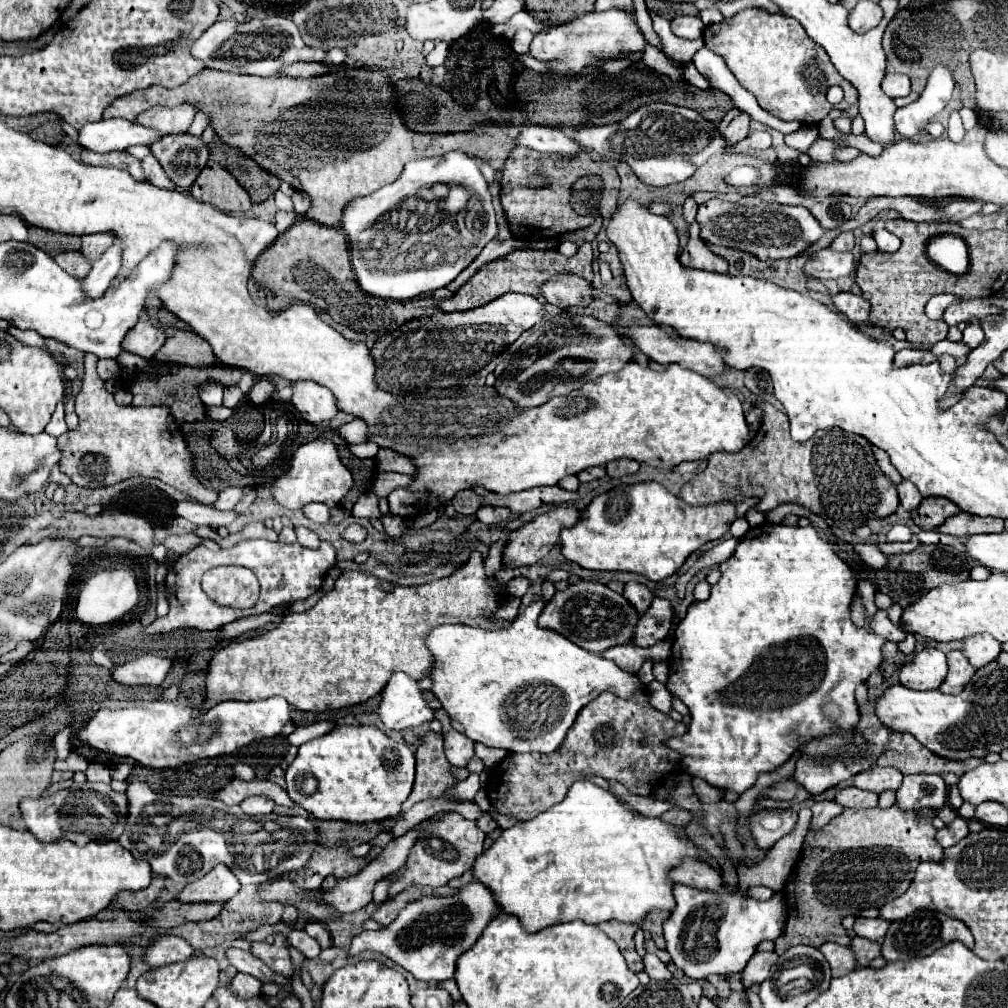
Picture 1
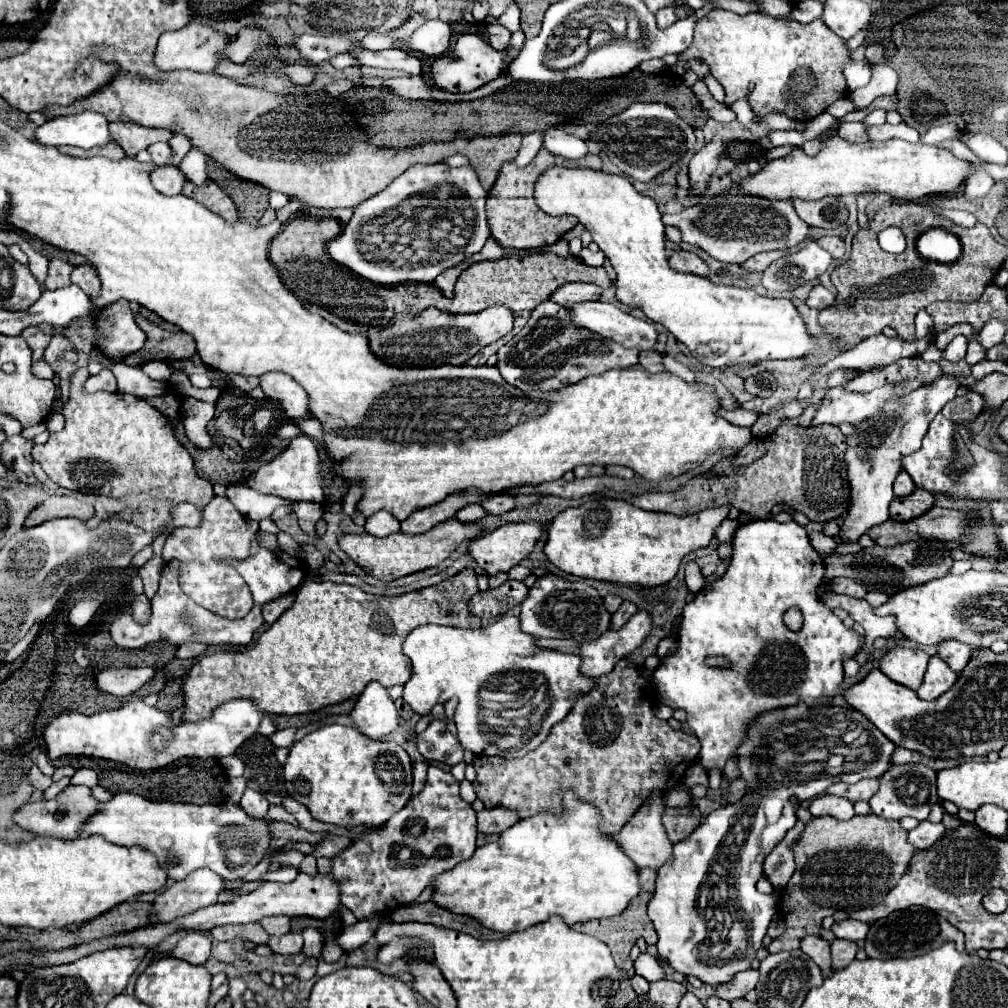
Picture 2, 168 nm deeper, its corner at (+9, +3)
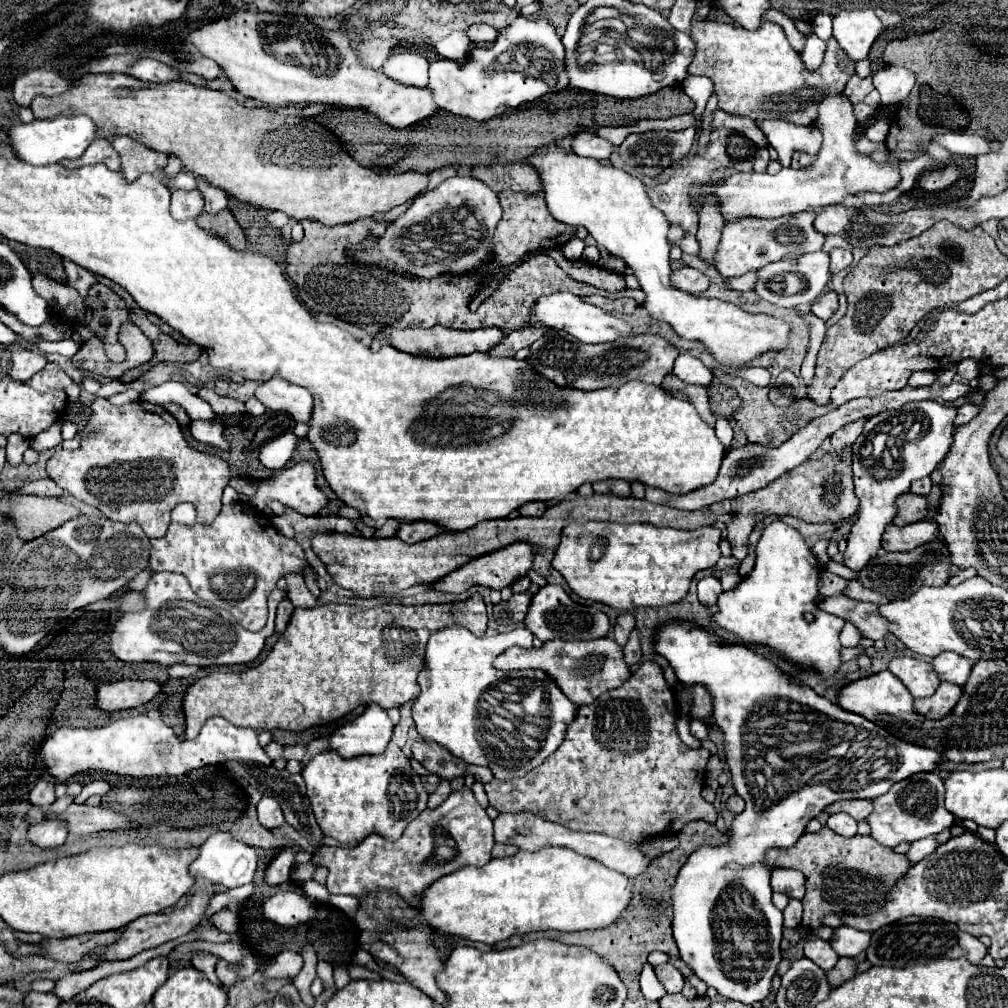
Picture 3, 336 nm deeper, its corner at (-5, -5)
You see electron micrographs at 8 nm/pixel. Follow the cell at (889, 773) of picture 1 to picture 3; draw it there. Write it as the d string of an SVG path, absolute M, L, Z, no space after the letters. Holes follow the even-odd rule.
M839 800L835 804L829 804L825 810L829 814L835 812L847 812L851 814L855 820L865 820L871 814L873 808L873 800Z

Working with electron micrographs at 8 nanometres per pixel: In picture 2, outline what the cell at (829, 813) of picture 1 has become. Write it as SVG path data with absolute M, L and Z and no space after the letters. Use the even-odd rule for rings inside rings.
M799 820L793 830L787 832L785 840L781 844L777 844L773 848L773 852L765 858L763 864L763 874L765 878L773 884L773 888L785 888L787 882L791 880L793 872L795 872L795 862L793 862L793 852L791 852L791 844L795 842L795 836L801 836L805 824Z

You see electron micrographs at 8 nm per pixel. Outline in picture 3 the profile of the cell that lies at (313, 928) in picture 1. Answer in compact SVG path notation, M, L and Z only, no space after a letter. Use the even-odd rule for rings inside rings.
M325 960L317 962L317 976L323 980L325 988L333 986L333 966L329 962L325 962Z

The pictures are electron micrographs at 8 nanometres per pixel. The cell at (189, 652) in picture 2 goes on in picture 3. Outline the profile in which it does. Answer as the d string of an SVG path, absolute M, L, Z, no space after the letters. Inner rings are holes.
M173 664L169 666L169 676L171 678L189 678L199 670L199 666L187 666L187 664Z

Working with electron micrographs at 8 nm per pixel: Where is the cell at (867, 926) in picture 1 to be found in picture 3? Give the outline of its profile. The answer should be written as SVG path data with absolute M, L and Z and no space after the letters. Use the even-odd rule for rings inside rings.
M851 926L837 928L831 938L831 946L835 948L835 952L839 956L849 956L849 958L865 952L869 948L869 944L871 944L871 934L855 930Z

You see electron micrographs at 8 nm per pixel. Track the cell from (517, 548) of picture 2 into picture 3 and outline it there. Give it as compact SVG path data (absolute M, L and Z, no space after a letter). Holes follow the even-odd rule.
M515 542L515 544L509 544L505 548L499 548L491 554L483 554L483 556L477 556L475 560L471 560L469 564L461 566L459 570L447 574L443 580L437 582L437 590L443 590L443 592L463 592L465 588L473 586L473 584L481 584L481 586L489 586L493 590L501 590L509 584L513 584L517 578L523 578L529 570L531 570L531 564L533 564L533 556L535 556L535 548L533 544L527 544L527 542Z

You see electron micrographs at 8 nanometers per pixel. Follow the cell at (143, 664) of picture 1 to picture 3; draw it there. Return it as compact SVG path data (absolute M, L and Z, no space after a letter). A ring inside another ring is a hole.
M119 680L99 686L97 704L107 712L127 710L147 704L159 692L161 692L161 684L153 680Z

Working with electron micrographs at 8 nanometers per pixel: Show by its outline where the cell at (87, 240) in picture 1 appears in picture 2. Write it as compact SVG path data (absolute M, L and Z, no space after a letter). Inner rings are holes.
M91 264L77 266L71 274L71 282L77 284L89 296L89 300L95 300L101 294L101 282L99 282L97 272Z

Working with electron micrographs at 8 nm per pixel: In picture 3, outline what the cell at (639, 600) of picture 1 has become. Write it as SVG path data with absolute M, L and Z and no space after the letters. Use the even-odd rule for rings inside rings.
M637 628L631 630L631 636L629 636L629 640L627 640L623 652L625 652L627 664L639 662L639 658L641 658L641 644L639 644L639 630L637 630Z

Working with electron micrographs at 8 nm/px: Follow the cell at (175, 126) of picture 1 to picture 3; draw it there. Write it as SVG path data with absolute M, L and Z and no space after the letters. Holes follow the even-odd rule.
M117 136L113 140L113 148L121 156L121 170L127 180L135 180L135 176L143 172L155 172L159 168L165 168L169 160L165 152L151 152L151 148L139 144L137 140L131 140L129 136Z

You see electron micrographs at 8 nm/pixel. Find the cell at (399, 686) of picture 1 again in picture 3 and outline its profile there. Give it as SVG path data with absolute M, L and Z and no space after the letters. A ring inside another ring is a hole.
M369 704L359 718L333 734L329 748L337 750L341 756L383 754L391 742L393 728L387 710L379 704Z

